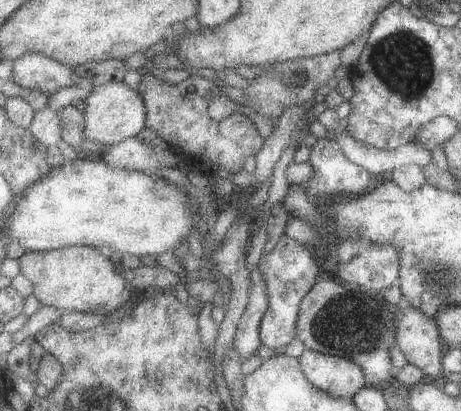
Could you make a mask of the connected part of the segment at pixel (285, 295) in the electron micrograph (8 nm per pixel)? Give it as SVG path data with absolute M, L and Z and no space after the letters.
M285 234L278 239L271 252L261 255L256 266L260 268L259 271L265 282L268 299L266 310L259 322L259 344L264 344L264 346L275 350L280 348L280 346L286 346L286 344L295 338L295 320L299 304L304 294L315 283L316 275L321 274L319 263L316 262L307 248L304 248L299 242L296 242Z

